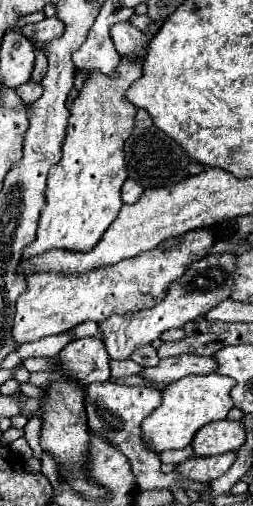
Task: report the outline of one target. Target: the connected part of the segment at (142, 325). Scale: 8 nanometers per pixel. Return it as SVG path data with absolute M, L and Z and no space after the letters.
M223 253L223 255L207 255L201 261L195 261L183 279L175 281L169 285L167 297L163 303L139 311L139 313L127 313L123 317L109 317L107 321L99 323L101 331L103 331L103 341L107 347L107 353L111 355L111 359L129 359L133 349L139 345L147 345L153 339L161 337L163 331L173 329L173 327L183 327L187 321L193 321L199 315L205 315L207 311L211 311L213 307L219 305L219 301L229 299L231 295L231 287L235 283L233 275L237 271L237 255L231 253Z

